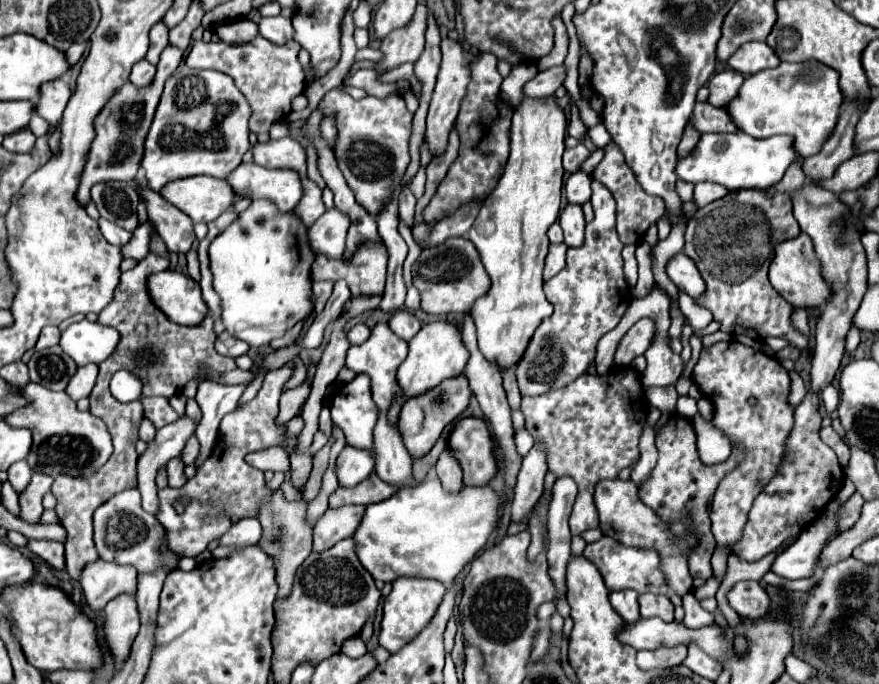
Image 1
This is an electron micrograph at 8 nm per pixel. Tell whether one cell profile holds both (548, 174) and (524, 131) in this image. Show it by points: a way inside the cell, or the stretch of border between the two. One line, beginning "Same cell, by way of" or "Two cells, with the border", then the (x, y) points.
Same cell, by way of (538, 150)

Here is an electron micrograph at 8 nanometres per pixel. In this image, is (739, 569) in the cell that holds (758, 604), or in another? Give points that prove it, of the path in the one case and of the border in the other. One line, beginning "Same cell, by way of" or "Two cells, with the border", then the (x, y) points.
Two cells, with the border (741, 619), (738, 613), (728, 604), (727, 593), (738, 582), (748, 580), (761, 581)

